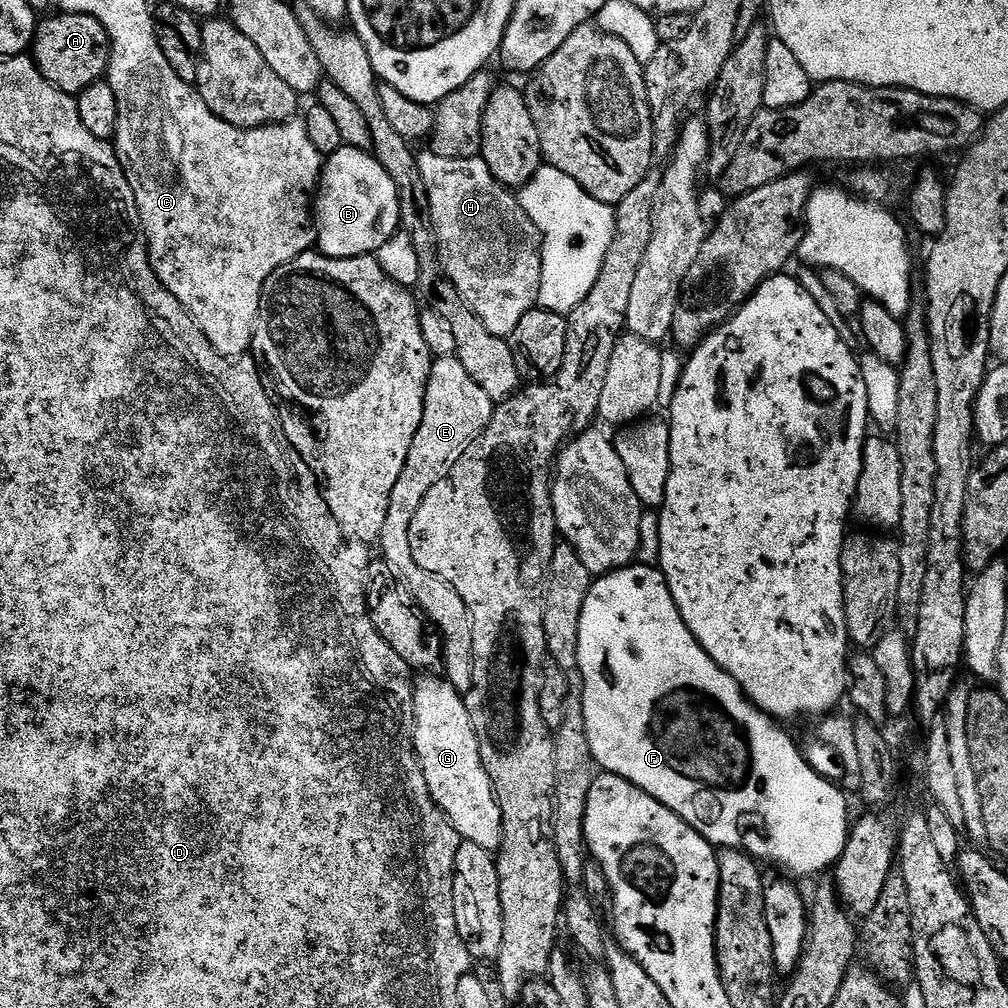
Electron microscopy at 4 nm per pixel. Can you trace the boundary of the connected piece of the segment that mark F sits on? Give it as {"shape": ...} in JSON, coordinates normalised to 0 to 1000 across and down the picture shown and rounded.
{"shape":[[[636,558],[628,559],[622,563],[614,563],[601,571],[588,574],[585,589],[581,589],[581,597],[577,601],[577,613],[573,621],[573,665],[575,676],[579,682],[577,688],[577,704],[581,712],[581,732],[585,732],[585,744],[591,753],[592,759],[598,765],[607,766],[611,770],[621,772],[633,784],[645,788],[657,800],[669,804],[677,815],[684,817],[696,831],[700,831],[711,842],[730,841],[740,845],[747,853],[757,855],[759,858],[771,857],[779,861],[781,868],[810,869],[826,860],[832,853],[835,843],[841,834],[843,813],[841,813],[841,794],[820,774],[813,770],[804,759],[798,755],[796,747],[790,743],[790,738],[777,726],[775,719],[765,710],[754,705],[745,694],[739,690],[738,686],[696,645],[694,638],[685,629],[681,617],[677,617],[677,609],[673,609],[673,601],[669,601],[669,593],[659,579],[659,571],[654,563],[642,563]]]}

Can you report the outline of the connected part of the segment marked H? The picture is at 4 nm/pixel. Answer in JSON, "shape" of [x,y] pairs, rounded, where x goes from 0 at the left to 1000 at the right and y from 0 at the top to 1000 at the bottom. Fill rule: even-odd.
{"shape":[[[421,149],[414,154],[414,163],[426,196],[423,209],[435,236],[438,268],[480,321],[518,319],[518,312],[536,301],[540,237],[526,212],[518,208],[515,193],[494,181],[475,155],[438,157]]]}

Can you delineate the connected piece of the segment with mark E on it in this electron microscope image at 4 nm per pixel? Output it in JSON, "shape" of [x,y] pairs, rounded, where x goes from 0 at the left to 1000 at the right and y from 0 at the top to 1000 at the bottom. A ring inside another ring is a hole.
{"shape":[[[434,352],[430,356],[421,392],[419,419],[415,423],[415,431],[411,431],[403,462],[399,462],[399,470],[395,470],[395,478],[391,478],[387,502],[383,506],[383,518],[379,521],[375,537],[375,543],[381,547],[379,555],[389,566],[390,572],[435,628],[440,649],[439,670],[450,681],[450,685],[457,688],[464,687],[470,677],[468,610],[466,605],[462,605],[462,597],[458,597],[458,589],[454,589],[454,585],[450,585],[446,577],[425,569],[423,565],[419,565],[419,562],[406,555],[402,524],[407,524],[407,518],[411,518],[411,510],[415,510],[419,494],[423,494],[426,486],[444,471],[452,455],[480,430],[482,423],[488,418],[489,404],[486,391],[482,391],[482,387],[478,387],[478,383],[474,383],[474,379],[470,379],[466,371],[462,371],[462,363],[458,363],[452,352]]]}

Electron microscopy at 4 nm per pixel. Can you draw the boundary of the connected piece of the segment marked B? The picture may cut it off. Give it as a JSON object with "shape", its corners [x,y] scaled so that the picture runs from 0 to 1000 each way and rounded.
{"shape":[[[334,146],[329,156],[322,158],[317,172],[315,189],[312,195],[312,229],[313,245],[327,256],[351,256],[352,254],[368,254],[392,230],[398,229],[395,188],[387,174],[380,168],[368,150],[360,147]]]}

